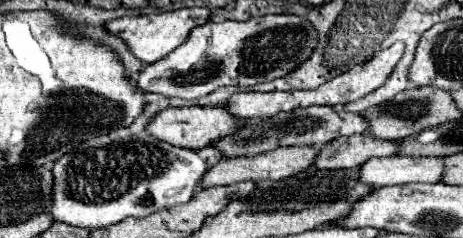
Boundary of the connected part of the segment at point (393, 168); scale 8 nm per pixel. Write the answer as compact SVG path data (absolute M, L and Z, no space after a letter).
M380 157L358 167L358 179L370 187L404 183L438 183L442 179L442 159L430 157Z

